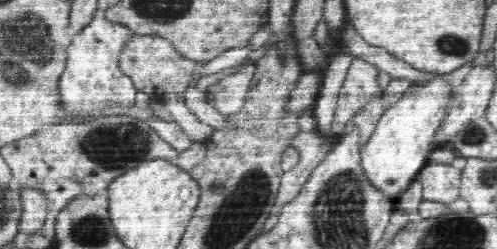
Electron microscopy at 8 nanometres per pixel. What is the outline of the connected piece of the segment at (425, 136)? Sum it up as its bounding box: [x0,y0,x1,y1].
[360,77,452,200]

